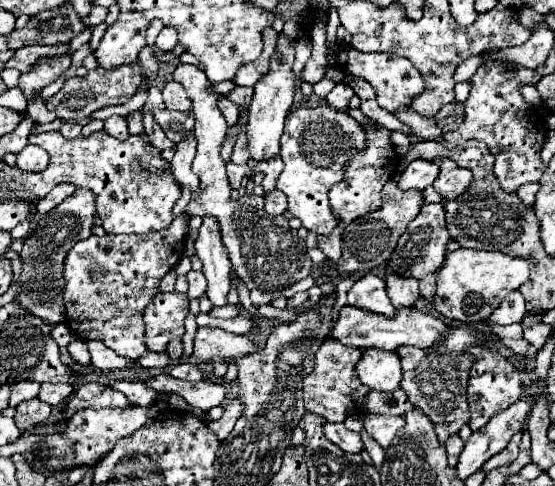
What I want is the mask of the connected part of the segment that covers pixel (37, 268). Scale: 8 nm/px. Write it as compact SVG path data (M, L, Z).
M75 189L71 197L67 197L61 205L51 209L43 219L39 229L25 239L21 257L23 257L23 273L19 279L19 303L33 315L41 317L49 325L57 325L65 321L65 305L63 305L63 259L73 243L87 239L91 235L93 217L97 215L97 203L89 189Z

